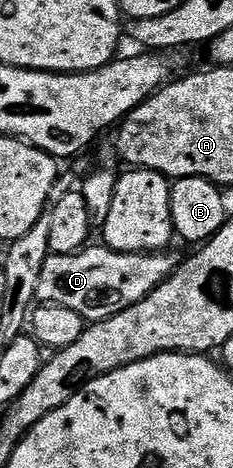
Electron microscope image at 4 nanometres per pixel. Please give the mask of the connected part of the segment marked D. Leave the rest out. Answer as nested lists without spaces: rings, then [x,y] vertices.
[[[104,244],[93,245],[86,245],[85,249],[79,250],[75,254],[50,253],[46,263],[43,264],[43,270],[39,277],[36,296],[38,303],[71,308],[71,312],[79,312],[79,316],[89,324],[102,322],[135,304],[139,304],[139,300],[143,300],[166,282],[179,265],[178,259],[173,259],[169,252],[124,254],[118,250],[111,250]]]

